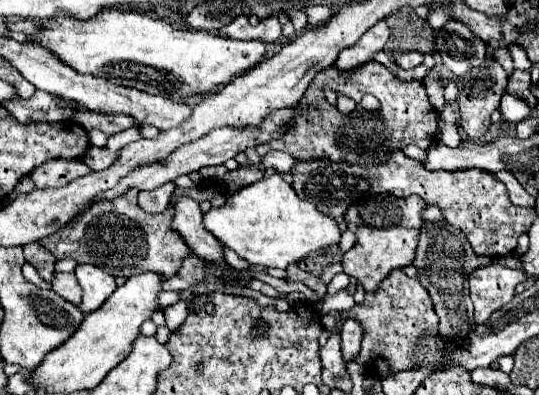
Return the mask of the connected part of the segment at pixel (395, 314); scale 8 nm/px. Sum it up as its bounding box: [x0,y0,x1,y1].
[338,269,438,379]

